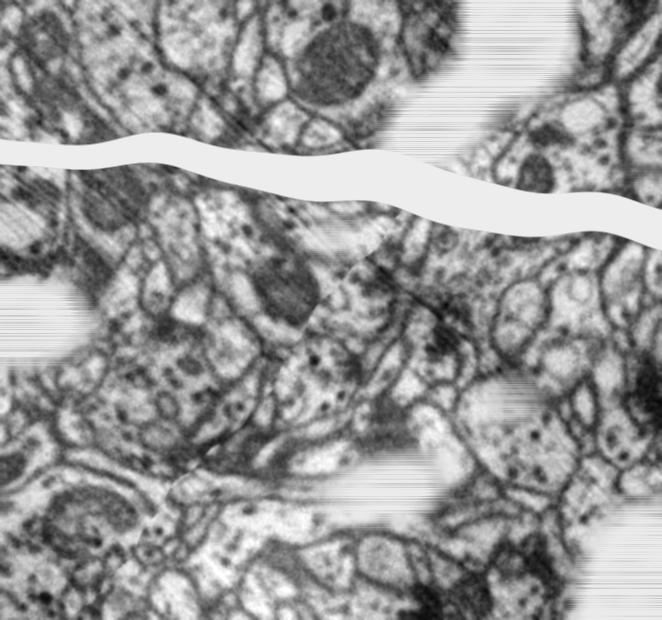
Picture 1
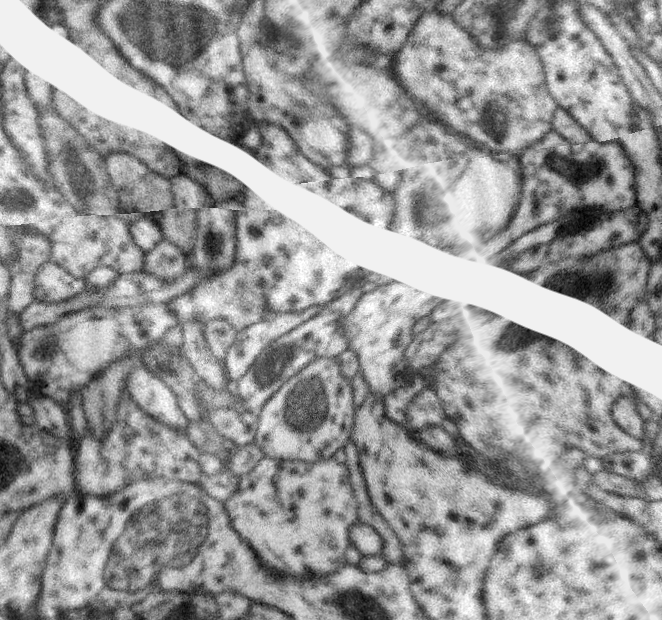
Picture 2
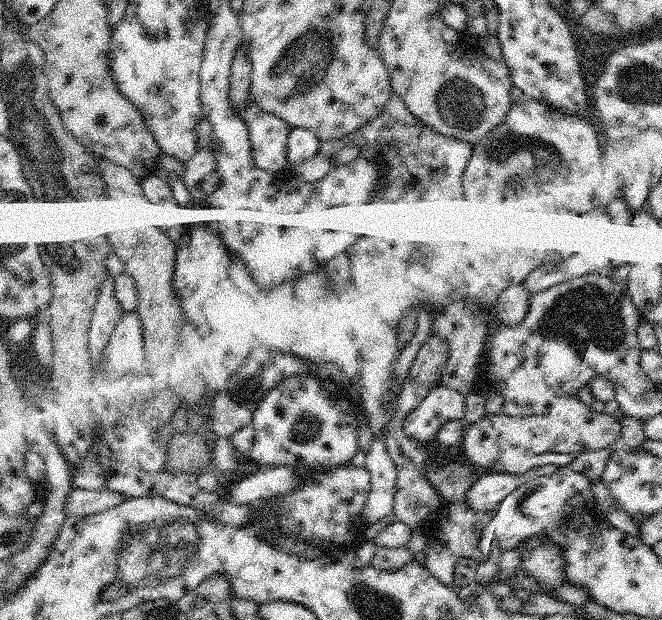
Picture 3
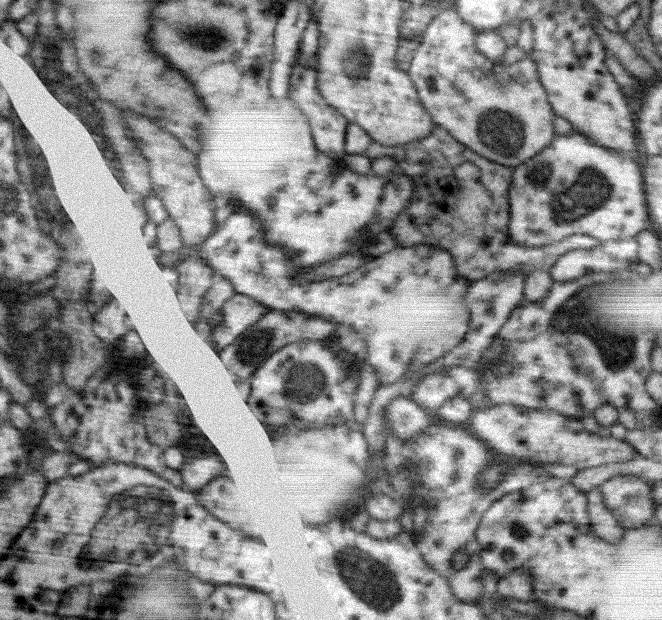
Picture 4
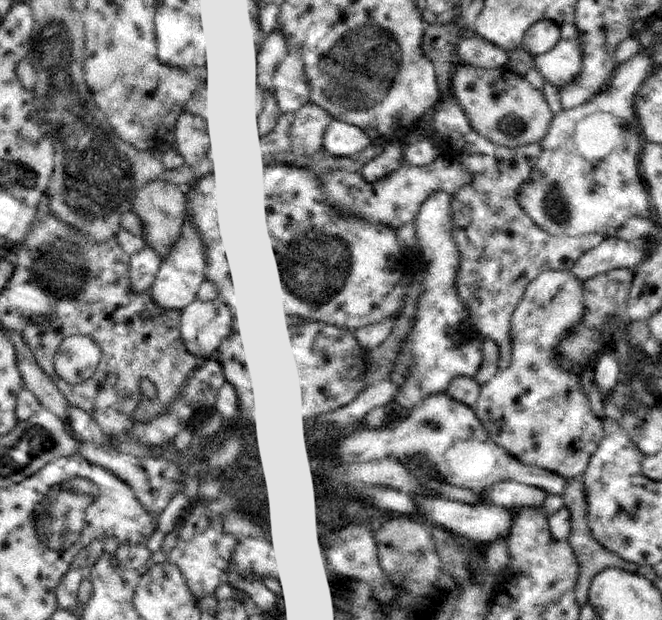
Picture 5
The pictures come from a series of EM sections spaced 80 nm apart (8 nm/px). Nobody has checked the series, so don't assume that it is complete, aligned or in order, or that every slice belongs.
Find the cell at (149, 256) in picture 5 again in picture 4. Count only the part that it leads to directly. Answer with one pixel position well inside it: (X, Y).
(121, 316)

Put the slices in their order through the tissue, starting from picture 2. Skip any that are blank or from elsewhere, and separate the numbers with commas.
2, 4, 3, 1, 5

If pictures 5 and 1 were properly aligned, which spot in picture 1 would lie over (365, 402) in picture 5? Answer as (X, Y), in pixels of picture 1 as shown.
(354, 403)

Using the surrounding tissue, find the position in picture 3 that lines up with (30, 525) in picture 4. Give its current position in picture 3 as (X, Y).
(51, 568)

